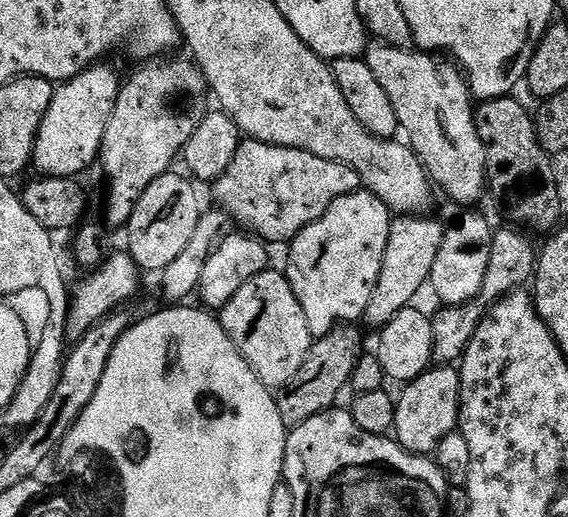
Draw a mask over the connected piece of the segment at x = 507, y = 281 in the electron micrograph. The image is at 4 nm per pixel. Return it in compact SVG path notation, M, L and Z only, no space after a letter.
M507 226L508 228L497 227L492 234L492 245L490 246L490 262L486 266L486 278L482 282L482 290L475 300L468 304L450 304L447 306L437 307L437 312L431 313L432 321L432 364L436 366L452 366L464 357L466 346L470 342L470 338L474 334L474 330L480 324L480 320L484 317L486 309L495 304L510 292L523 289L524 283L531 281L534 276L534 269L538 259L537 245L532 245L527 231L521 230L516 226Z

